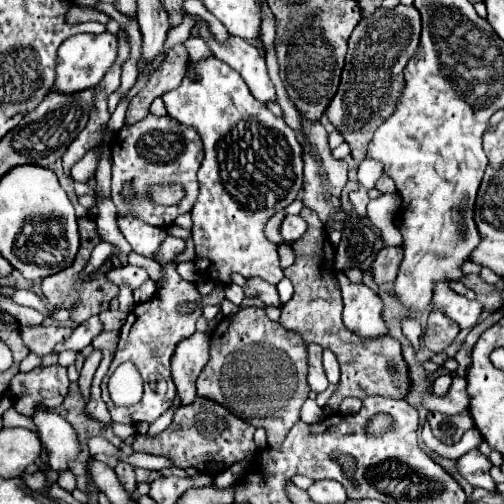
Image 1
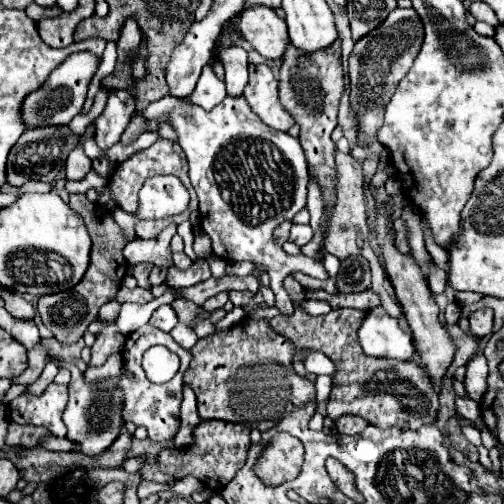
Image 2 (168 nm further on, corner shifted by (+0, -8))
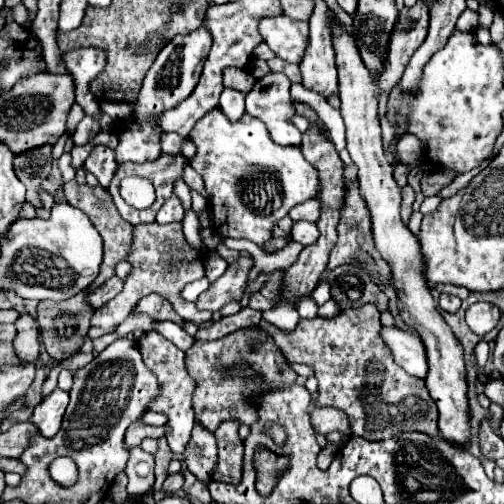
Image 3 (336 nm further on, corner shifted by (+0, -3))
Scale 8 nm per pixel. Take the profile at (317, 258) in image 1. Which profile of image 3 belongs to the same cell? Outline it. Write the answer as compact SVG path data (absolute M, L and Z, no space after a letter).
M364 305L358 309L342 311L340 317L332 319L302 319L292 331L292 335L284 335L282 331L276 331L276 327L268 327L262 321L262 327L272 335L274 343L284 351L284 357L292 363L304 363L314 369L314 377L318 379L318 407L334 407L346 413L350 421L352 435L364 437L368 441L382 441L390 439L402 431L418 431L426 433L430 437L438 437L436 427L436 403L430 399L426 385L422 379L416 379L408 375L402 367L398 367L392 359L392 351L386 347L384 339L380 337L380 313L372 305Z

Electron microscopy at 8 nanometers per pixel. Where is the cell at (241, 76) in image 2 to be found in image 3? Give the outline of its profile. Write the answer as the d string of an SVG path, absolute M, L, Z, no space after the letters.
M226 89L220 95L220 111L234 123L244 115L244 95L240 91Z

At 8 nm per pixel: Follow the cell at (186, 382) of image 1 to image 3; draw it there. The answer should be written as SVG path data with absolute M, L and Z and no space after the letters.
M198 423L194 425L192 439L184 451L184 461L188 465L188 471L194 473L200 483L208 485L212 481L218 461L218 447L214 435L208 435L208 431L204 431L204 427Z

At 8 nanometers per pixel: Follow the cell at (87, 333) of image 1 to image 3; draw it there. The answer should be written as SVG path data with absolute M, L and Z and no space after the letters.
M204 277L204 279L198 279L198 281L192 281L192 283L188 283L186 287L184 287L184 291L182 291L182 295L184 295L184 299L186 301L194 301L202 291L206 291L208 289L208 279Z

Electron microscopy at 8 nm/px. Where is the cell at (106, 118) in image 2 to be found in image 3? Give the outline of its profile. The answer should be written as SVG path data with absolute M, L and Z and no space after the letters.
M102 145L94 147L84 167L86 167L90 173L96 175L100 187L108 189L108 185L110 185L110 181L112 181L112 177L114 177L114 171L116 171L116 161L114 161L112 149L102 147Z

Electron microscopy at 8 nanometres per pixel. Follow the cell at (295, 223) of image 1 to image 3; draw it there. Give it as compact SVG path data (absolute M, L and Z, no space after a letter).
M300 221L300 223L294 223L294 227L292 227L292 239L302 245L312 245L318 241L318 237L320 237L320 231L318 231L316 223Z

